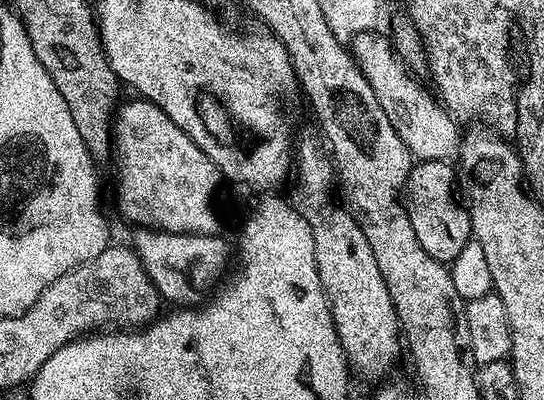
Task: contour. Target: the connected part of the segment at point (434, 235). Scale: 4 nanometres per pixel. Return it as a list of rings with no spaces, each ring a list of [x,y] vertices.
[[[442,160],[417,162],[406,184],[406,210],[410,225],[414,225],[414,237],[430,257],[445,265],[451,264],[472,239],[472,218],[452,192],[452,167],[451,162]]]

